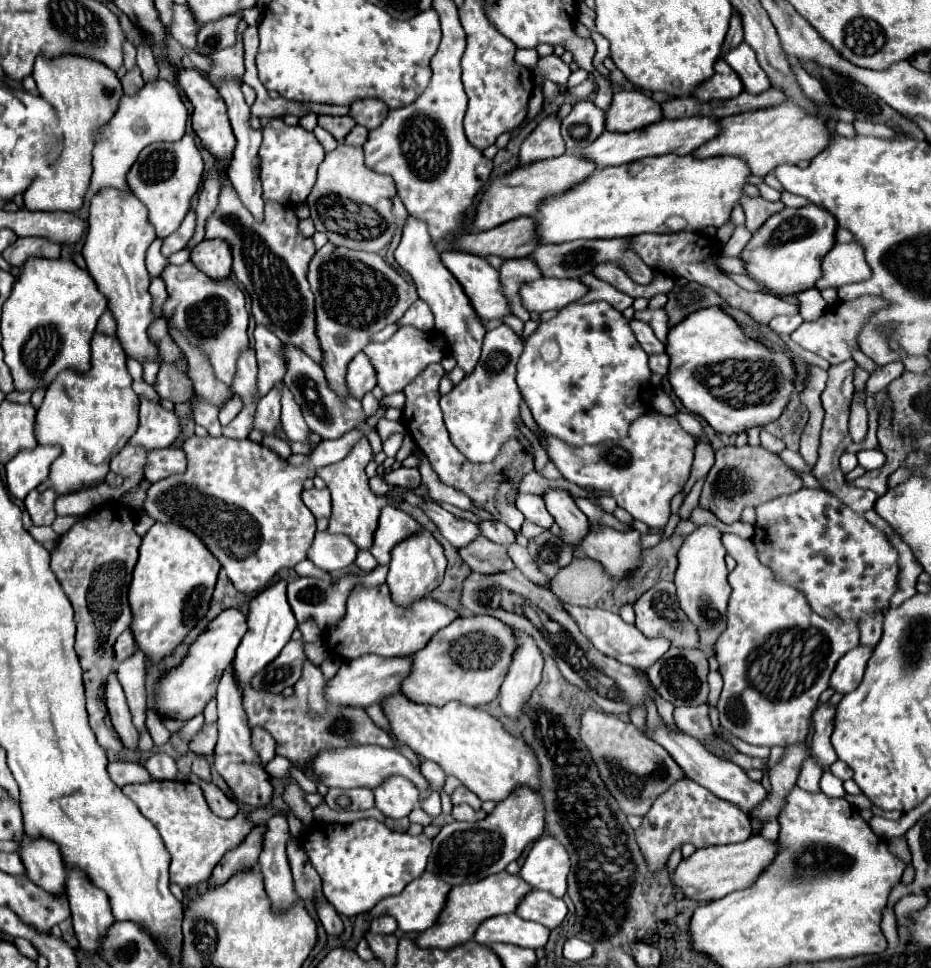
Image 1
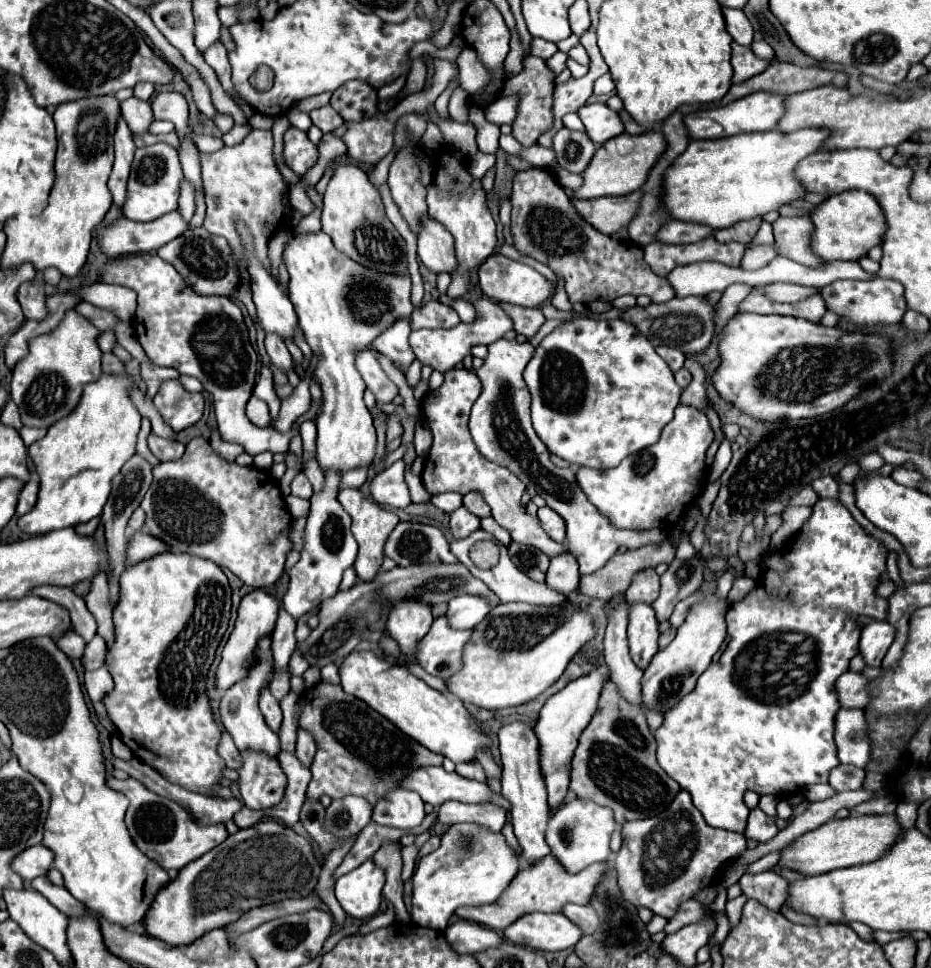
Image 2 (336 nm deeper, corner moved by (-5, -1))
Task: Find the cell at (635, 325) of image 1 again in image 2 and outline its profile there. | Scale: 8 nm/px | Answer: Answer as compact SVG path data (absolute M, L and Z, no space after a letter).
M659 345L659 347L657 347L657 353L669 363L671 371L679 371L679 369L683 367L685 355L683 355L679 349L673 349L673 347L667 347L667 345Z

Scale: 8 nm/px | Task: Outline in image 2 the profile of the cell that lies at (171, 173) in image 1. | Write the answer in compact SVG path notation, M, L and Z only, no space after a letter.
M155 143L135 151L131 165L131 177L127 185L127 201L123 205L123 215L131 221L155 221L177 209L177 199L181 191L183 171L179 163L179 151L169 143Z

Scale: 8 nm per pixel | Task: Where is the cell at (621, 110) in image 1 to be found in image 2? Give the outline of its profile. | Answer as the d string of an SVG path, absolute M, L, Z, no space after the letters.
M607 103L583 105L577 113L579 113L589 137L599 145L603 145L607 139L617 137L625 131L623 121L619 119L619 115L613 109L607 107Z

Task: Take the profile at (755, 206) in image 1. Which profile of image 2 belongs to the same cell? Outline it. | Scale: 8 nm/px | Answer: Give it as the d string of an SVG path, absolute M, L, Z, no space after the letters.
M753 217L753 219L739 221L737 225L733 225L733 227L729 227L729 229L715 231L713 235L715 235L717 241L723 241L723 243L729 243L729 241L751 243L753 237L755 237L757 231L759 231L759 225L761 225L761 217Z

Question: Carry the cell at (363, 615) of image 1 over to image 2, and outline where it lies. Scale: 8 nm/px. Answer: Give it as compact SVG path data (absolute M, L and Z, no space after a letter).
M455 597L449 601L445 617L453 629L473 629L489 613L489 607L483 597Z

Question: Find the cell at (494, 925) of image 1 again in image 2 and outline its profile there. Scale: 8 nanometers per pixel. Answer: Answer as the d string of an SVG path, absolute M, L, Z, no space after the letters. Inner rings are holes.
M529 913L519 917L503 931L505 939L515 945L533 947L539 951L563 951L581 939L581 931L561 913ZM573 943L573 945L557 945Z

